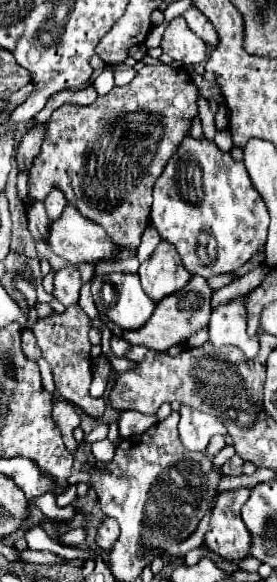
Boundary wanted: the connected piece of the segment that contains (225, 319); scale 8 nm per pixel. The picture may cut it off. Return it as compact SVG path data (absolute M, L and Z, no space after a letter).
M243 296L225 306L217 306L209 320L209 344L213 344L215 348L233 344L253 358L259 352L259 342L247 336L245 324L247 324L247 314L245 314Z

